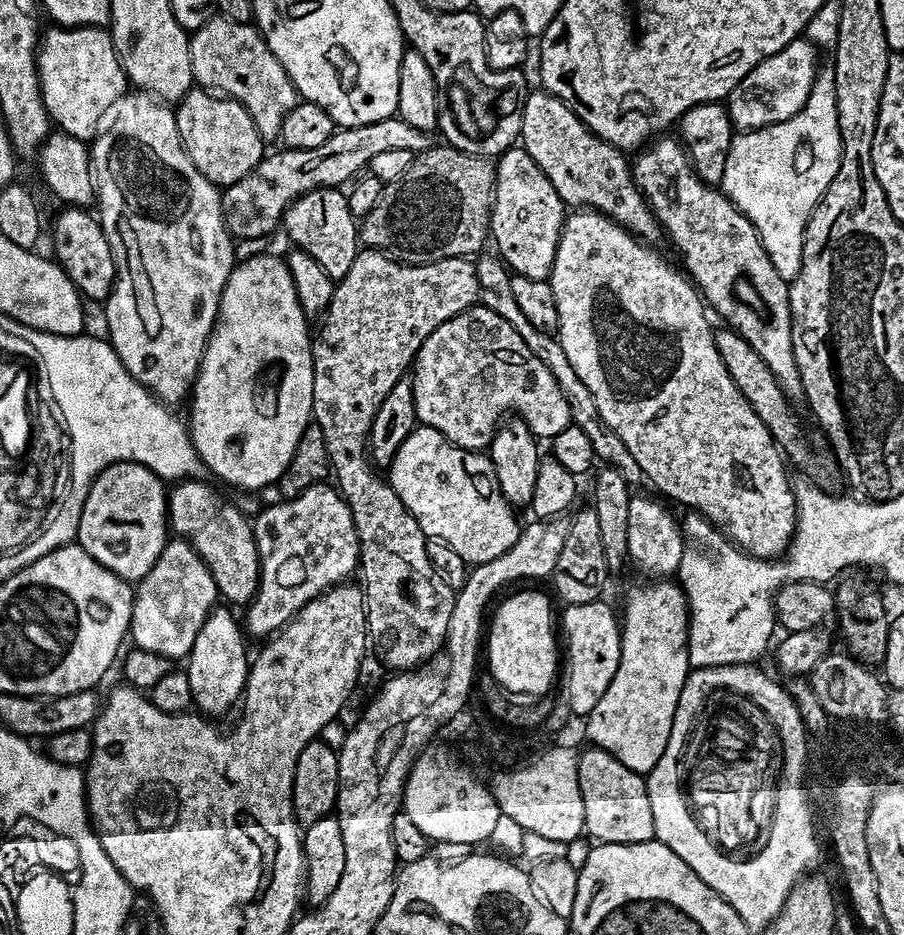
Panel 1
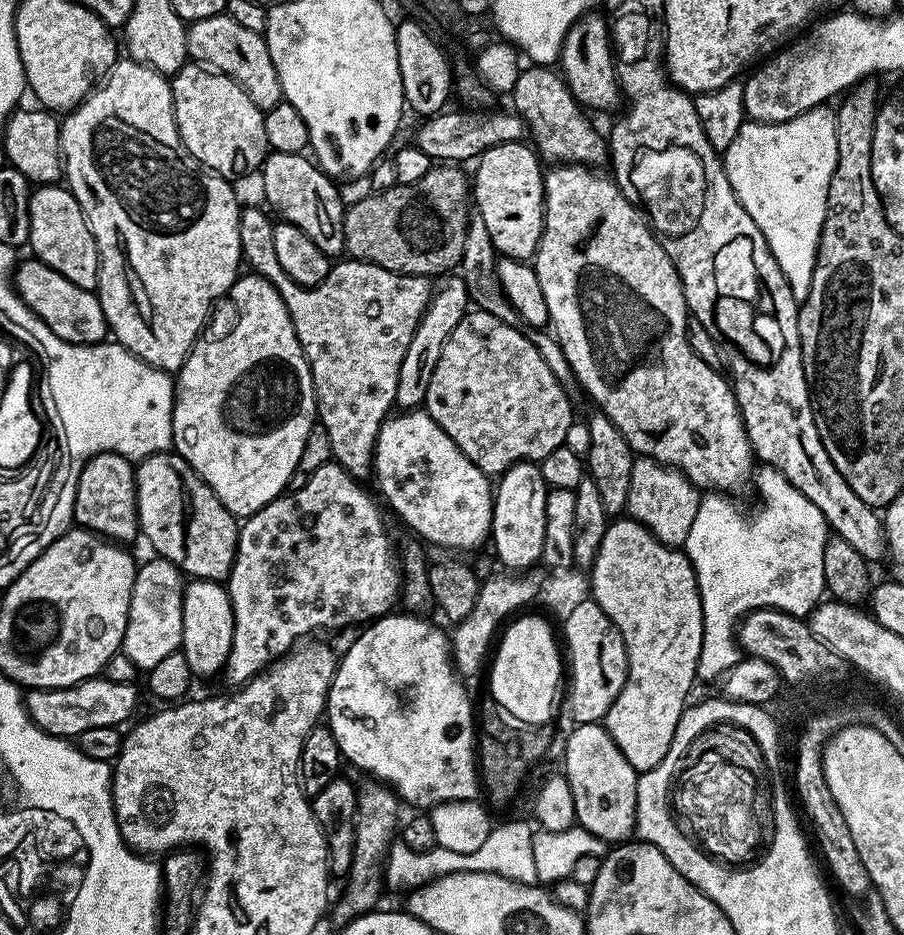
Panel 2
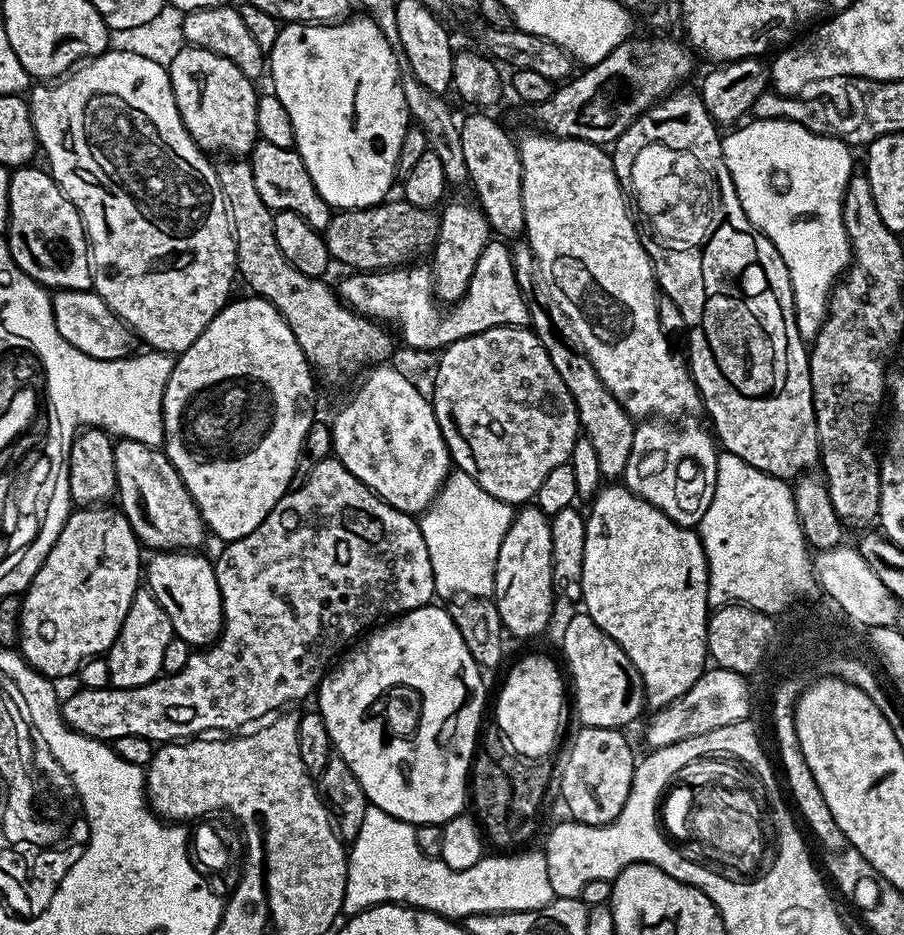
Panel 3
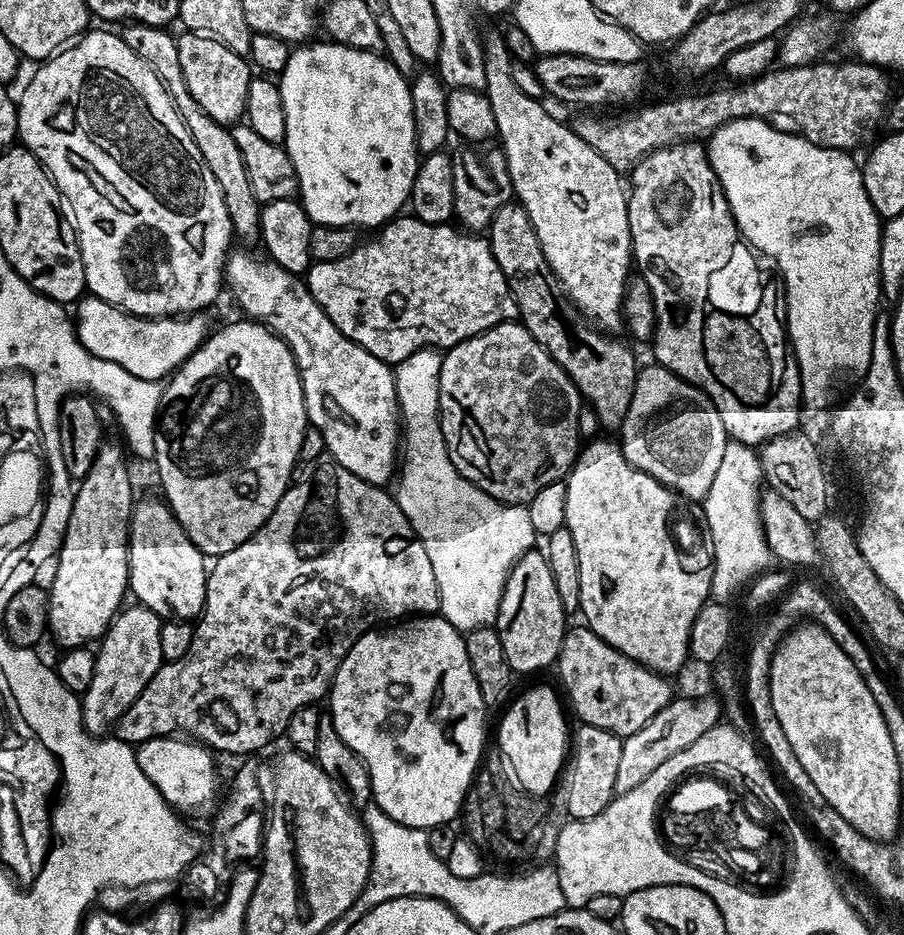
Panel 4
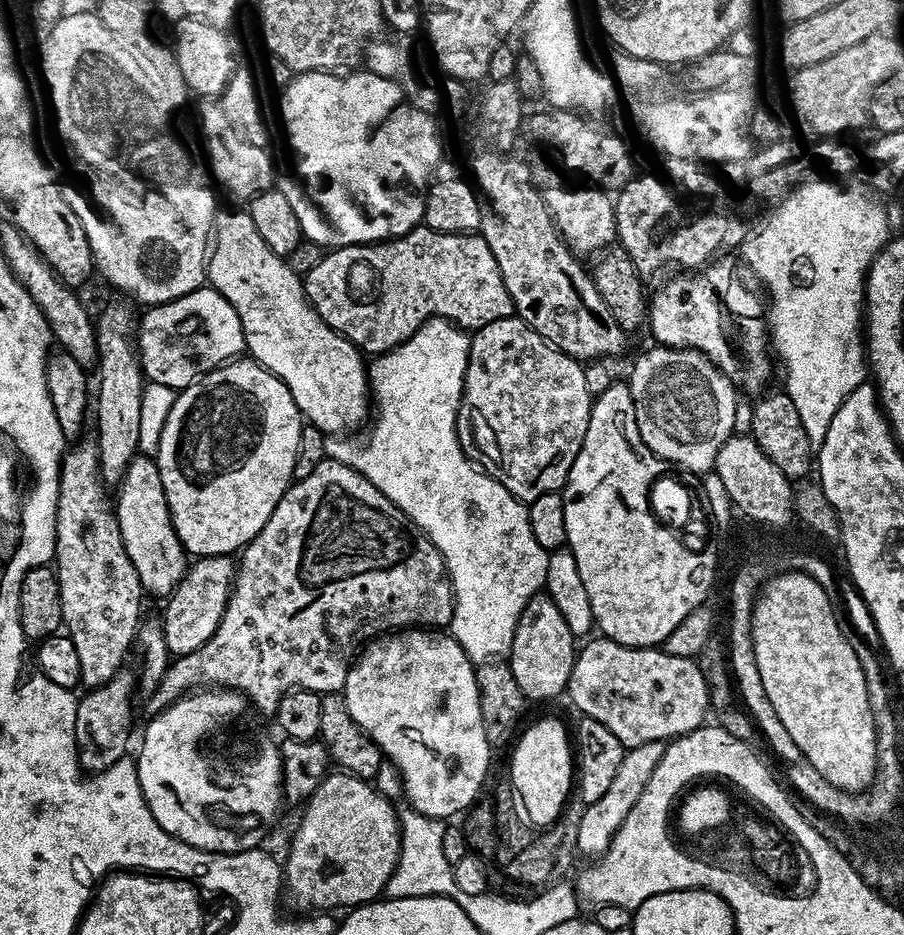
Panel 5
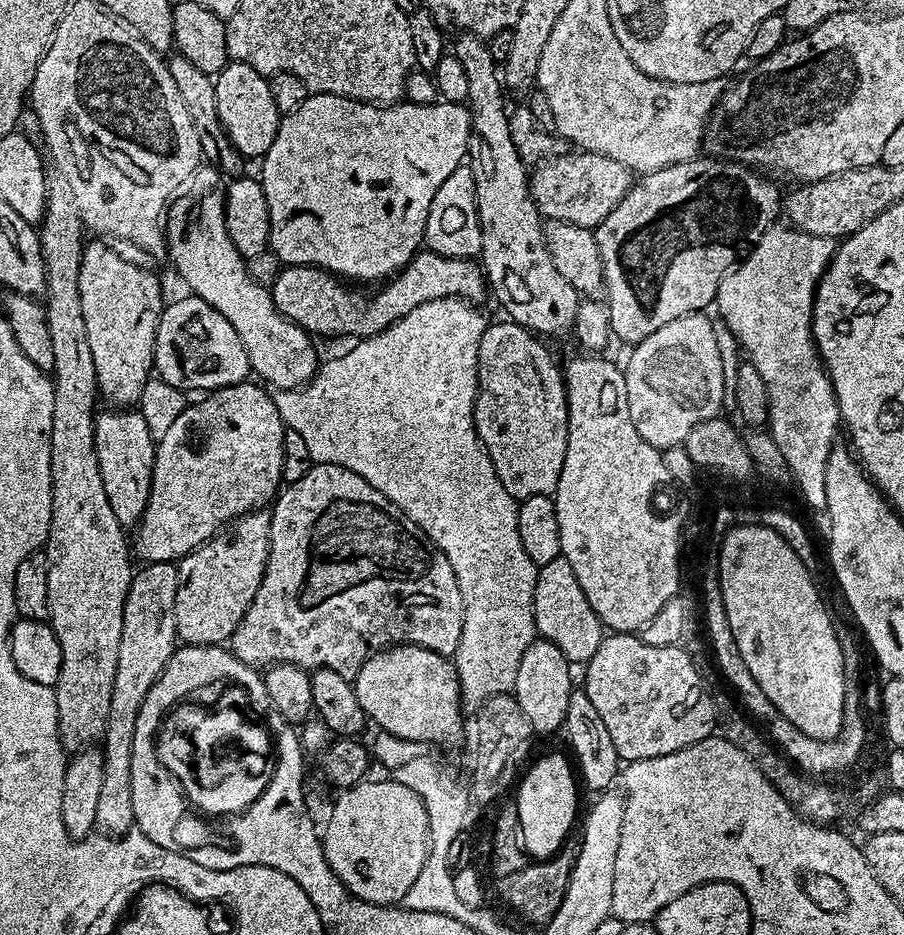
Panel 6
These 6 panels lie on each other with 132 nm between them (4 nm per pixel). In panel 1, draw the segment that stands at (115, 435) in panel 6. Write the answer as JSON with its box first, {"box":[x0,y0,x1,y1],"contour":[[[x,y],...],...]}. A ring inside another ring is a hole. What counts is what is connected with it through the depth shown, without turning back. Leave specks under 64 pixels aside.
{"box":[186,606,250,718],"contour":[[[217,606],[209,612],[206,620],[202,622],[202,628],[198,630],[198,638],[194,638],[192,651],[186,657],[186,671],[190,678],[195,707],[212,718],[220,718],[216,716],[241,703],[250,667],[250,652],[248,656],[247,650],[244,649],[245,633],[237,617],[235,620],[227,612],[229,609],[223,607]]]}

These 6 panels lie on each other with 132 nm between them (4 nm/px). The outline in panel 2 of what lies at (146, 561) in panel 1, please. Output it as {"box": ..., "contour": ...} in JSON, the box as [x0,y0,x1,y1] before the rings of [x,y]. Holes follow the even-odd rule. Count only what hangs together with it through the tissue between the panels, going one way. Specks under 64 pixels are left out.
{"box":[72,452,140,542],"contour":[[[113,452],[91,456],[75,480],[72,494],[72,514],[81,528],[113,542],[128,542],[140,532],[136,513],[136,469],[133,461]]]}

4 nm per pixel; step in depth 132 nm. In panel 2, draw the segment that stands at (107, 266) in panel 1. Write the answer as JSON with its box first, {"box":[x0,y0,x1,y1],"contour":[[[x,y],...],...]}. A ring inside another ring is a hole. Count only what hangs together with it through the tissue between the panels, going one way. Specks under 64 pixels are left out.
{"box":[27,184,100,290],"contour":[[[45,184],[37,187],[30,195],[30,234],[28,235],[27,247],[32,248],[31,255],[37,260],[41,260],[46,266],[58,270],[74,286],[92,290],[100,282],[100,255],[96,249],[96,239],[90,230],[88,220],[84,212],[80,209],[80,204],[74,198],[74,194],[68,191],[67,187],[56,184]]]}

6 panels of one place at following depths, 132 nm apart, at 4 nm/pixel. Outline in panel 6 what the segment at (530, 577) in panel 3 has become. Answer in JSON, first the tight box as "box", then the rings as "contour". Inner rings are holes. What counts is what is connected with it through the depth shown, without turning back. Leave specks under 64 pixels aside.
{"box":[514,638,574,733],"contour":[[[543,638],[533,639],[531,646],[522,654],[514,695],[518,706],[522,706],[522,714],[526,714],[533,733],[559,733],[563,729],[566,706],[574,691],[571,670],[573,671],[570,661],[562,654],[562,650]]]}

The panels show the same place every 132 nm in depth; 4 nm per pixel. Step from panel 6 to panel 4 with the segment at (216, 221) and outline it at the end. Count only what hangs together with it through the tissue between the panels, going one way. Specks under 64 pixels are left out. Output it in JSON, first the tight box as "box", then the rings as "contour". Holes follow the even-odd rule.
{"box":[224,251,402,486],"contour":[[[233,251],[229,255],[224,265],[224,275],[226,277],[226,288],[232,291],[234,299],[240,303],[240,308],[245,317],[249,320],[256,320],[260,324],[265,324],[267,328],[275,336],[280,336],[286,342],[286,346],[294,354],[294,362],[298,366],[300,371],[300,377],[302,378],[302,394],[304,395],[304,405],[306,406],[306,414],[308,415],[308,423],[311,427],[317,428],[322,434],[324,439],[324,447],[327,455],[331,459],[336,460],[342,466],[346,466],[346,470],[350,470],[350,474],[354,474],[358,478],[362,478],[366,482],[377,486],[387,485],[387,480],[391,481],[398,472],[398,453],[402,448],[402,417],[400,415],[400,403],[396,397],[396,377],[393,369],[387,364],[383,364],[378,358],[374,358],[374,354],[370,354],[362,346],[358,346],[350,338],[346,338],[342,334],[342,330],[338,330],[338,326],[334,326],[334,322],[330,322],[330,318],[322,310],[322,306],[318,306],[318,302],[313,296],[308,293],[307,283],[299,275],[282,270],[282,266],[273,264],[271,260],[267,258],[261,258],[255,256],[252,252],[236,252]]]}

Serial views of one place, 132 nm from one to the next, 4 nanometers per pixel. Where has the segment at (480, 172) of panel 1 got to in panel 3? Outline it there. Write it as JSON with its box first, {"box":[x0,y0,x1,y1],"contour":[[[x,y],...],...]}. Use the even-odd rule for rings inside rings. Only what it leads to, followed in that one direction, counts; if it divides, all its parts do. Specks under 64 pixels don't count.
{"box":[323,200,439,271],"contour":[[[394,200],[384,201],[383,204],[375,204],[373,207],[341,209],[335,211],[330,222],[323,231],[329,257],[348,266],[351,271],[384,271],[411,263],[412,258],[419,255],[429,255],[437,240],[439,215],[431,209],[414,207],[408,201]]]}

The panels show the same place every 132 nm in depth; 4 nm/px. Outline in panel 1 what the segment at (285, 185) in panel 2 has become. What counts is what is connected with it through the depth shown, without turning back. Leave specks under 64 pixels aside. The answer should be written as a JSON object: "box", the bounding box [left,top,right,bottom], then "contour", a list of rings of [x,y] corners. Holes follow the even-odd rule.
{"box":[282,188,358,282],"contour":[[[315,188],[302,194],[285,210],[282,232],[293,240],[291,243],[295,247],[310,254],[310,258],[330,274],[333,282],[339,282],[346,270],[354,266],[358,251],[358,220],[352,215],[347,195],[340,188]]]}

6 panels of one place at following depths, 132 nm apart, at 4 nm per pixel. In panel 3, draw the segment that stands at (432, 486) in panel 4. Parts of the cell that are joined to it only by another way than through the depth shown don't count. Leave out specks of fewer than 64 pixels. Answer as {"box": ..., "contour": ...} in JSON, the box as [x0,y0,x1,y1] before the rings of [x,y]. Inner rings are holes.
{"box":[418,471,513,597],"contour":[[[449,471],[440,493],[418,520],[434,570],[437,597],[493,595],[498,550],[502,550],[502,538],[506,538],[513,515],[513,505],[486,494],[470,474]]]}

